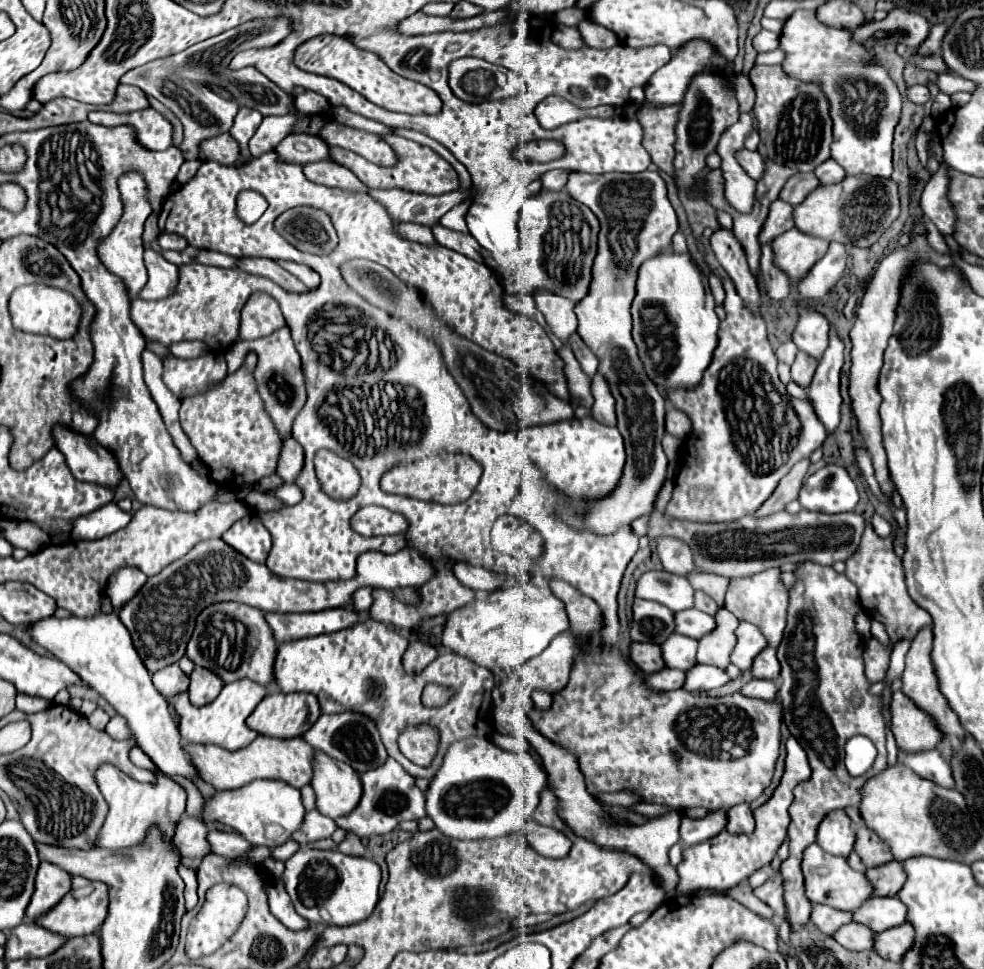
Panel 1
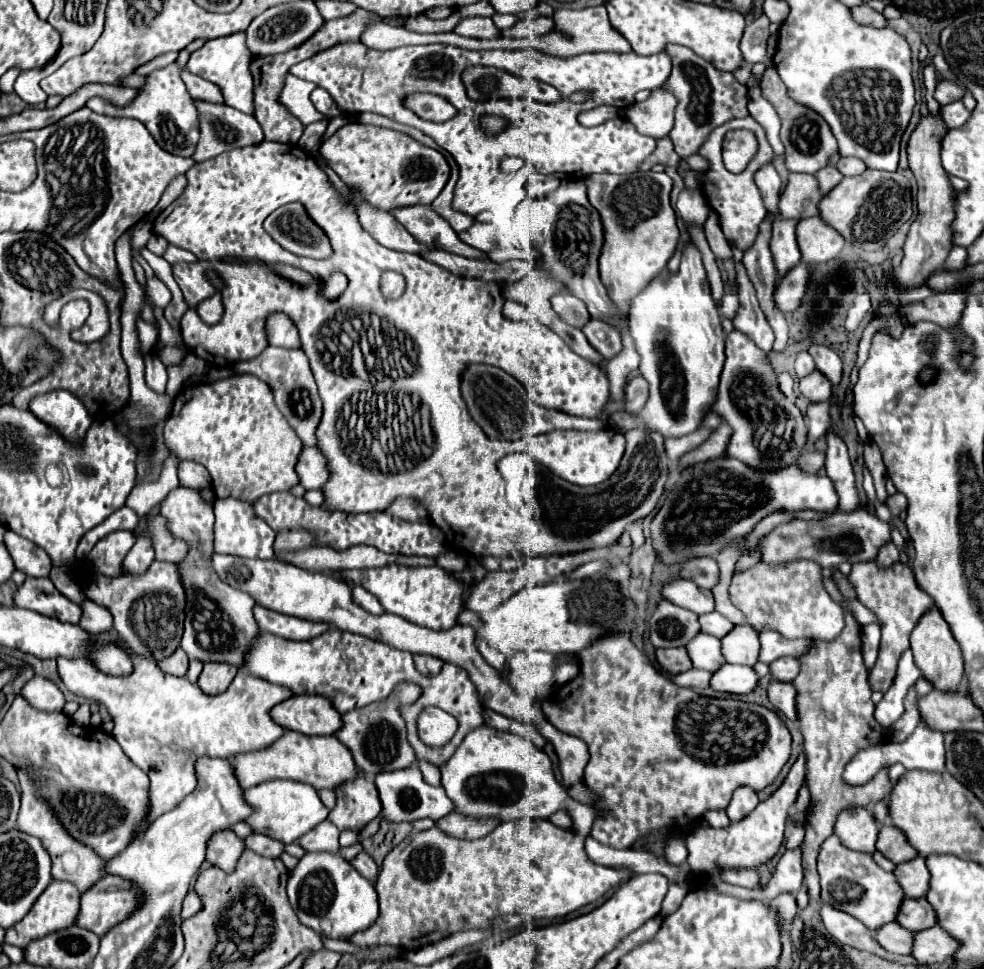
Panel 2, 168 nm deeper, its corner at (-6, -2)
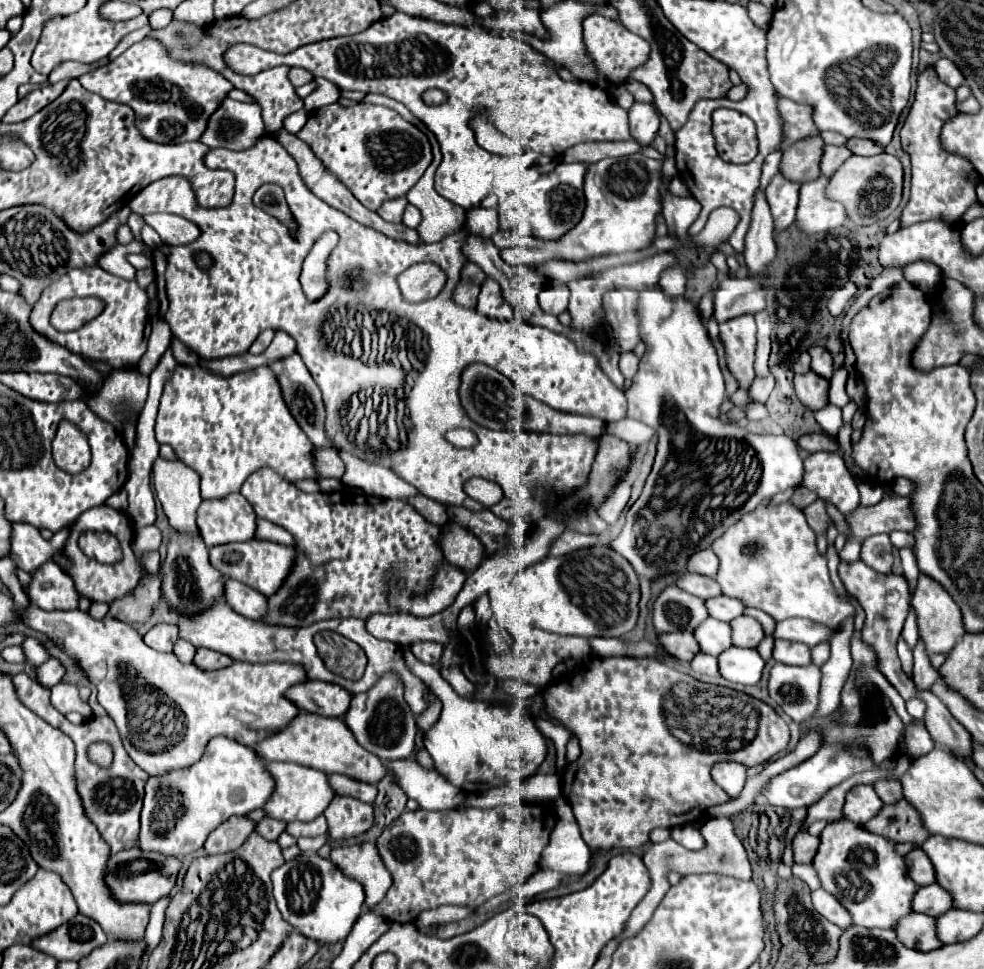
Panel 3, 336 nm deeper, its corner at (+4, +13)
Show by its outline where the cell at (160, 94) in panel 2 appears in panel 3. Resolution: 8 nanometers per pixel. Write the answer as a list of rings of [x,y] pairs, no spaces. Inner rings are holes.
[[[154,39],[134,43],[120,57],[78,77],[78,81],[86,91],[102,99],[130,105],[136,113],[136,127],[140,133],[156,143],[198,141],[206,129],[208,113],[212,113],[232,89],[232,83],[224,75],[206,69],[206,65],[176,63],[166,51],[166,45]]]

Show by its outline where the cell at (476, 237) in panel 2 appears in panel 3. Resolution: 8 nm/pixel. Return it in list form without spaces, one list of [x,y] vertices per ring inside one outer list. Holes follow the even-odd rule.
[[[474,207],[470,211],[466,211],[466,221],[464,221],[464,227],[474,233],[474,235],[480,235],[480,237],[492,237],[500,225],[498,225],[498,213],[496,209],[480,209],[480,207]]]

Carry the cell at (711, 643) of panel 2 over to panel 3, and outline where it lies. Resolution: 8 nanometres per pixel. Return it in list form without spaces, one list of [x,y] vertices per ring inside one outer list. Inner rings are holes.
[[[708,617],[706,621],[702,621],[702,625],[698,625],[698,629],[694,629],[694,639],[698,641],[702,653],[718,657],[722,651],[726,651],[732,645],[730,625]]]

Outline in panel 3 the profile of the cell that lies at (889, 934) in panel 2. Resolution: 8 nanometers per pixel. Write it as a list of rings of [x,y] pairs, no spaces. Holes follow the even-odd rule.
[[[908,913],[898,921],[894,927],[898,933],[898,941],[902,941],[908,949],[914,951],[932,951],[942,947],[942,943],[936,939],[934,931],[934,917],[922,915],[922,913]]]

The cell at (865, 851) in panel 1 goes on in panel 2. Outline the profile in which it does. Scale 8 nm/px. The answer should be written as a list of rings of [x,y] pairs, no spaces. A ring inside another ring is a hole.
[[[882,824],[876,850],[882,852],[886,858],[890,858],[894,864],[902,864],[918,856],[918,852],[910,846],[904,832],[892,824]]]

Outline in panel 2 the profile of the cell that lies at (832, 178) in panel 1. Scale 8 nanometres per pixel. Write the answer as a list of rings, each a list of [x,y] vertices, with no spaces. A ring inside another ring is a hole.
[[[842,158],[842,160],[838,162],[838,168],[840,168],[840,172],[842,172],[844,176],[858,176],[858,174],[862,174],[868,166],[866,166],[862,160],[858,160],[858,158]]]

